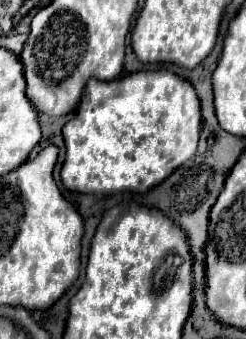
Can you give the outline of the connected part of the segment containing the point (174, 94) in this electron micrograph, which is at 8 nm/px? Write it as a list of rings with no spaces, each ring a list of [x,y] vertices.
[[[167,69],[137,71],[121,77],[113,83],[111,93],[103,93],[103,85],[105,83],[89,79],[75,117],[63,127],[67,159],[61,169],[61,181],[69,191],[77,193],[147,193],[195,155],[201,131],[197,93],[189,81]]]

